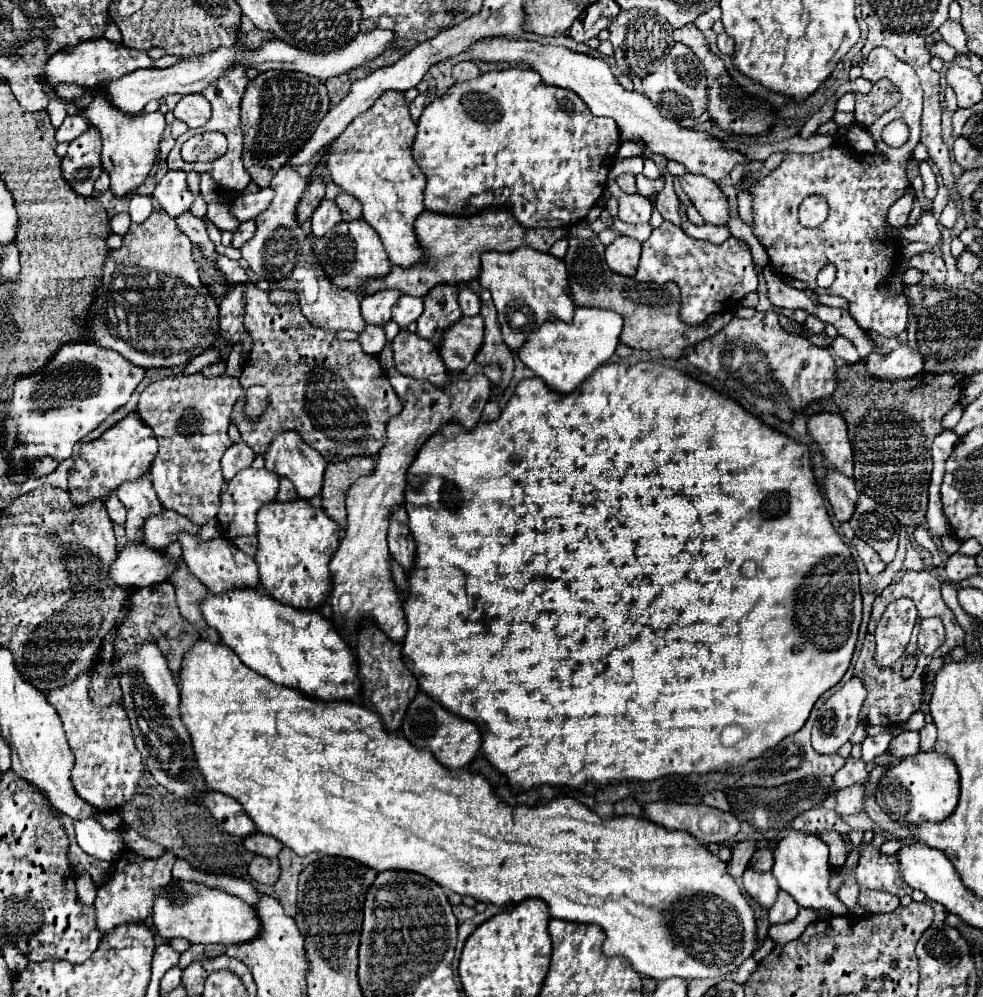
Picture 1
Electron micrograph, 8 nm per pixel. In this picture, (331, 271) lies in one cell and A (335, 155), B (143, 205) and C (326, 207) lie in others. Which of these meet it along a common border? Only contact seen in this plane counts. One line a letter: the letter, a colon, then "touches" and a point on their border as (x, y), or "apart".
A: touches (380, 239)
B: apart
C: touches (329, 229)

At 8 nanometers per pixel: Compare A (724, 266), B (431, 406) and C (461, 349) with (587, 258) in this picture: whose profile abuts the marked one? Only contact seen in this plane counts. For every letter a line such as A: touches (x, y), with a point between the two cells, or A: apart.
A: touches (679, 298)
B: apart
C: apart

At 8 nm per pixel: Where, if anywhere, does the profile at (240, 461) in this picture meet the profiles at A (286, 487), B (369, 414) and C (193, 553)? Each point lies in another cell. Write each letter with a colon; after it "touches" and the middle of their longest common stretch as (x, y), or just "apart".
A: apart
B: touches (248, 447)
C: apart

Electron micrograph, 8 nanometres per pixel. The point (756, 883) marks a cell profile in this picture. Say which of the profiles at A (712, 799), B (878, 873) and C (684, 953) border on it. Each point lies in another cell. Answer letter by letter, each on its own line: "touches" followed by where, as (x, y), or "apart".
A: apart
B: apart
C: touches (741, 886)

